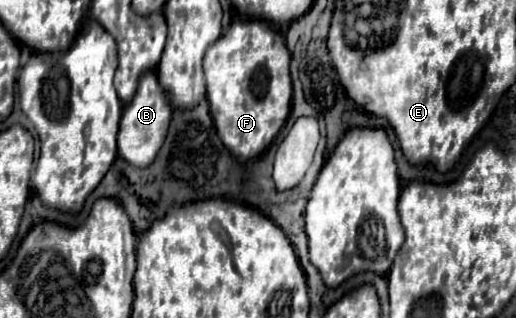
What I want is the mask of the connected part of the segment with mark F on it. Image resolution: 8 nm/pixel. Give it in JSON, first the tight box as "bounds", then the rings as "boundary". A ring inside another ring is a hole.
{"bounds":[203,21,291,159],"boundary":[[[233,21],[229,29],[207,49],[203,71],[211,117],[223,145],[239,159],[261,155],[279,129],[291,107],[291,53],[285,39],[267,21]]]}

